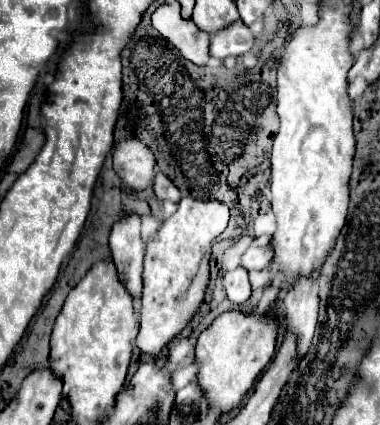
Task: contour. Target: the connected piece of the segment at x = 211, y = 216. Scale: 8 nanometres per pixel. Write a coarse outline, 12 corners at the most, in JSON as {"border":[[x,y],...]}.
{"border":[[182,198],[146,246],[138,348],[198,314],[226,204]]}

